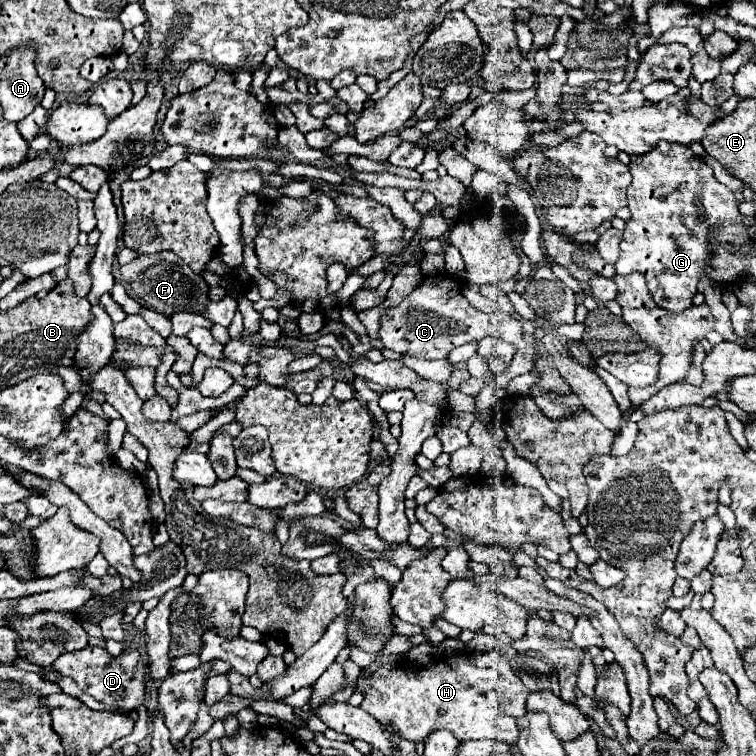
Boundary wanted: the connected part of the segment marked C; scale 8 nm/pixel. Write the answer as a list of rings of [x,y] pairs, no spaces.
[[[449,275],[425,277],[419,287],[413,289],[397,307],[387,309],[381,315],[379,339],[391,351],[411,355],[417,359],[447,359],[447,355],[465,343],[481,341],[483,337],[501,337],[511,343],[515,349],[525,349],[523,327],[519,319],[513,319],[509,313],[483,313],[475,309],[459,291],[453,291],[455,279]]]

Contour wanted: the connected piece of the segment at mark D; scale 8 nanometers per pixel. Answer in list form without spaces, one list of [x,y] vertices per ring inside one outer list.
[[[91,647],[75,652],[65,652],[53,661],[53,669],[71,677],[83,693],[89,693],[97,701],[117,707],[121,711],[135,711],[145,703],[145,683],[149,677],[149,659],[141,651],[123,651],[119,657],[111,657],[103,647]]]

